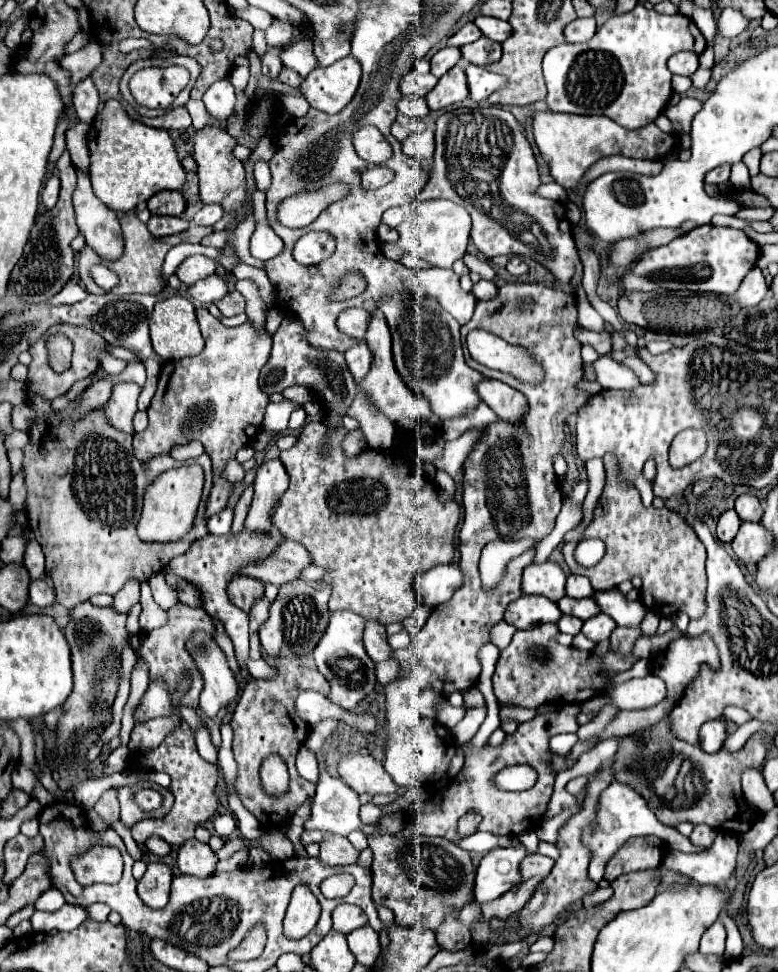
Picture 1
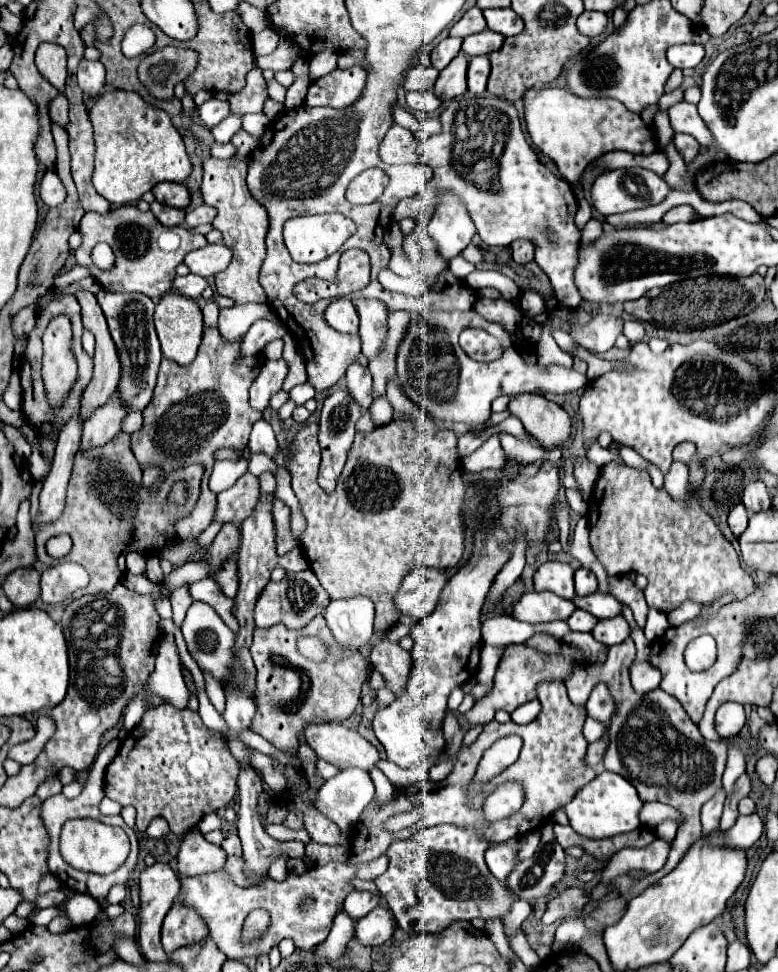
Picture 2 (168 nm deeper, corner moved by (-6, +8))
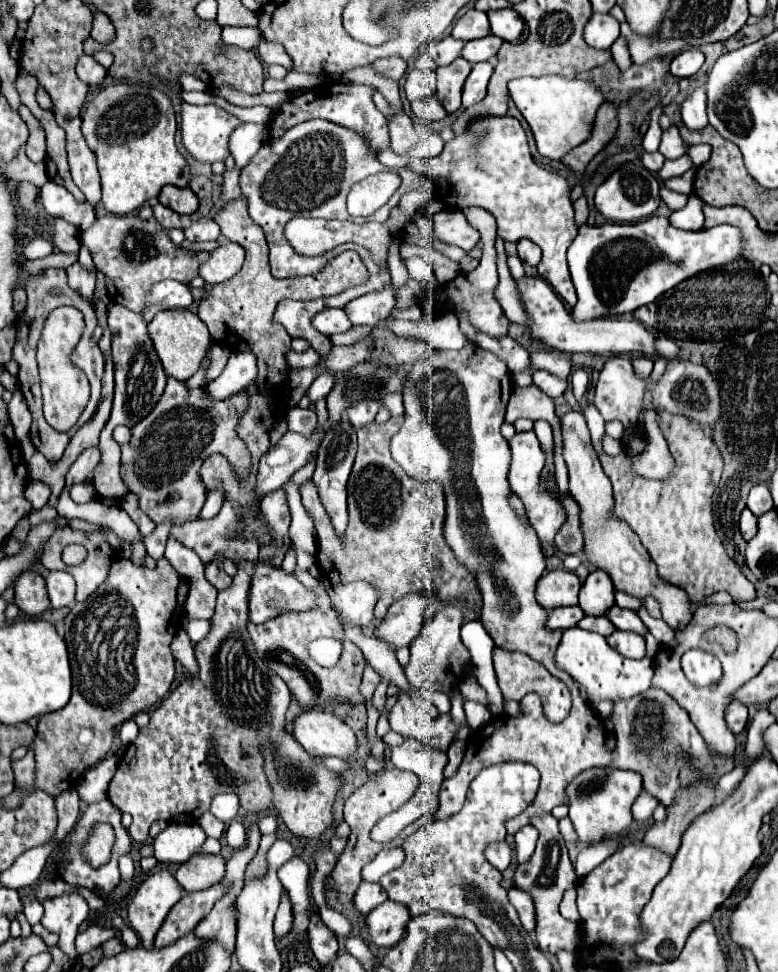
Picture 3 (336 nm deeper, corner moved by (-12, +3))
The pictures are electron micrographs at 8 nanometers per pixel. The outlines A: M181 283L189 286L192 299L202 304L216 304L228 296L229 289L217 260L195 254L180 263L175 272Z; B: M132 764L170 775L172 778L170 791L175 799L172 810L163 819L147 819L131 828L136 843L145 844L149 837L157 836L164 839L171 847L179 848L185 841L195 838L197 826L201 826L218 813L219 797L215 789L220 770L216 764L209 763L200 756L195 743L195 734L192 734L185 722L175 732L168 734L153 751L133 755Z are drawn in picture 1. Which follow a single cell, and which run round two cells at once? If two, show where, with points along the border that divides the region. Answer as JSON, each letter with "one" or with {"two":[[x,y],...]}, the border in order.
{"A":{"two":[[218,271],[200,278],[189,286]]},"B":"one"}

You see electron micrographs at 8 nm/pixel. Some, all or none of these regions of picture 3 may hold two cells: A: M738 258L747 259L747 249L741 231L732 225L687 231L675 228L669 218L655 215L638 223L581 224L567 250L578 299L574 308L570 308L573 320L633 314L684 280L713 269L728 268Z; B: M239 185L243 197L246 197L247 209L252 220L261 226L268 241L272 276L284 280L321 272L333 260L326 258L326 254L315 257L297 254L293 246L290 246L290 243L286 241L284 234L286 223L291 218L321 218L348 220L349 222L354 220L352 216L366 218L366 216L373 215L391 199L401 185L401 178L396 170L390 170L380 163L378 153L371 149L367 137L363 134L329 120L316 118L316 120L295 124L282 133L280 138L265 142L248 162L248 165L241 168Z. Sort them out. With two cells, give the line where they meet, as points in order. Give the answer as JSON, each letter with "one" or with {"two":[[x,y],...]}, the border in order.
{"A":"one","B":{"two":[[389,170],[370,174],[356,182],[348,190],[346,209],[352,215]]}}

